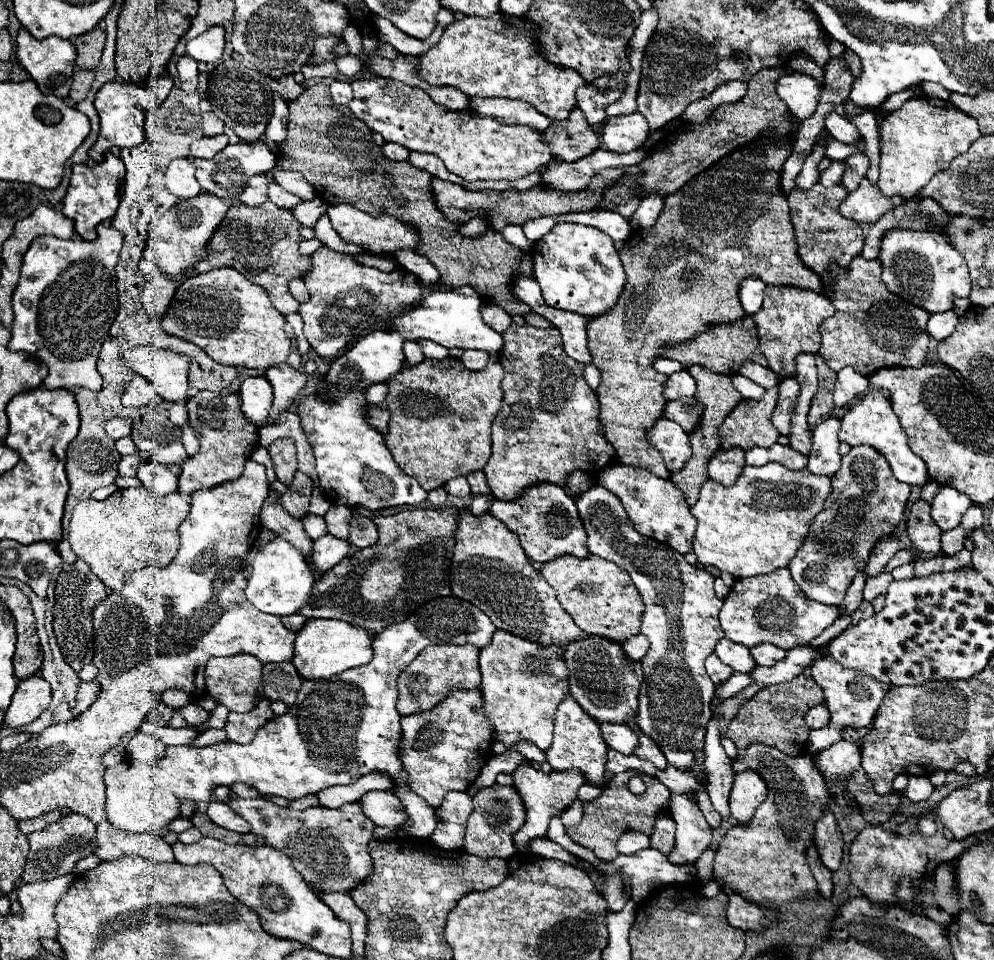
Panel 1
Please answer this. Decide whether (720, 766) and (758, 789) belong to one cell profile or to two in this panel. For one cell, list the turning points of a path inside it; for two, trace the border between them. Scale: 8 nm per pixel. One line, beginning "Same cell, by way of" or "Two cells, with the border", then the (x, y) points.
Two cells, with the border (730, 815), (729, 795), (736, 774)

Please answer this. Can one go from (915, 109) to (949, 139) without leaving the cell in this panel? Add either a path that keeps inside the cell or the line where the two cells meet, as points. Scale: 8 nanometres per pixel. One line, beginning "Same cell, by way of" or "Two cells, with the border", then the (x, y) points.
Same cell, by way of (941, 137)

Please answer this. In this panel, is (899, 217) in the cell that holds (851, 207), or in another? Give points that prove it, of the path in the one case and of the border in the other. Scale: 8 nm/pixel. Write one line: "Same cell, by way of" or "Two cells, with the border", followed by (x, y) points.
Two cells, with the border (870, 225), (876, 223), (887, 211), (901, 205), (904, 200)

